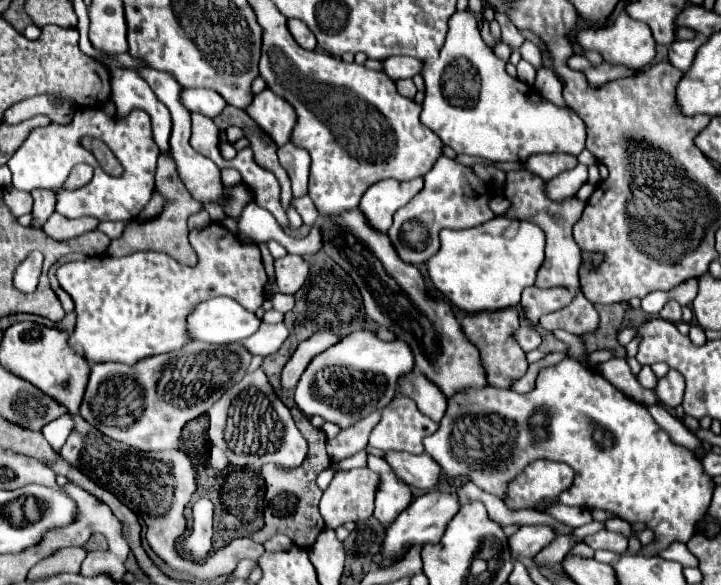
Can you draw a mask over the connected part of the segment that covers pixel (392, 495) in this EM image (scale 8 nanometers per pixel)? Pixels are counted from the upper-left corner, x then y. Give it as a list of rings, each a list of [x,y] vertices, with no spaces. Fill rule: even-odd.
[[[369,454],[367,466],[381,476],[373,516],[381,522],[383,530],[387,530],[387,524],[391,524],[391,520],[395,520],[395,516],[399,516],[399,512],[403,512],[403,508],[407,508],[407,504],[411,504],[413,496],[411,496],[409,486],[395,476],[391,466],[383,458]]]

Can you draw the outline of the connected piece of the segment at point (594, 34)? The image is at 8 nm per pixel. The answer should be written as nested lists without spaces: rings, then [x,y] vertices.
[[[619,12],[613,18],[609,18],[605,26],[577,30],[575,40],[581,44],[581,48],[585,52],[595,50],[603,56],[605,62],[619,64],[619,66],[625,66],[631,70],[641,70],[641,68],[649,66],[651,60],[655,58],[655,40],[651,36],[651,30],[647,28],[647,24],[641,24],[633,18],[629,18],[625,12]]]

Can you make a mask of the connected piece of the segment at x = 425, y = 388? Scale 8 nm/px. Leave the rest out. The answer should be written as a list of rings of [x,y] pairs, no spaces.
[[[413,370],[411,374],[405,374],[399,380],[399,390],[411,400],[415,400],[419,412],[423,412],[427,418],[439,424],[443,412],[447,410],[447,398],[443,396],[443,392],[439,392],[439,388],[433,382],[429,382],[423,374],[417,374]]]

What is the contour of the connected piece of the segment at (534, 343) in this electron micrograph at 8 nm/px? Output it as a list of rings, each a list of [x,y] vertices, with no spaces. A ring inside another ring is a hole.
[[[523,324],[515,330],[515,340],[525,352],[531,352],[531,350],[539,348],[539,344],[541,344],[541,336],[539,336],[537,328],[529,326],[529,324]]]

